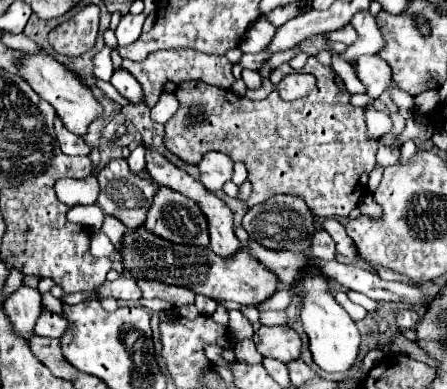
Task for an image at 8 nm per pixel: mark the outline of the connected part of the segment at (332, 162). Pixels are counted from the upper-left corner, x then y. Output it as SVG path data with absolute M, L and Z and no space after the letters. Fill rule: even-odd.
M307 58L299 70L315 76L315 88L299 100L285 102L277 96L277 84L291 74L289 64L277 66L269 80L275 90L269 98L253 102L235 96L229 90L215 88L203 82L183 82L177 86L179 110L165 124L165 146L187 164L199 164L207 152L223 152L233 162L243 162L253 184L249 206L263 204L275 194L301 196L311 212L323 218L347 218L357 208L361 196L367 192L367 178L375 166L377 142L369 142L363 107L351 106L351 94L337 88L331 66L321 64L317 58ZM189 106L201 106L205 122L195 128L183 124Z

